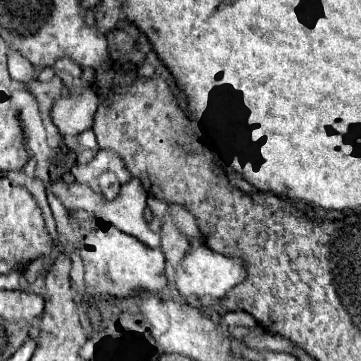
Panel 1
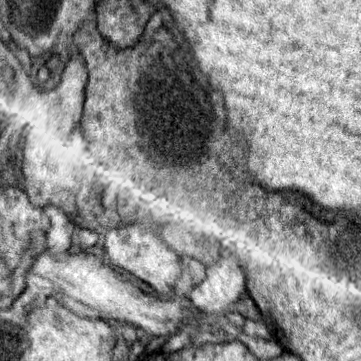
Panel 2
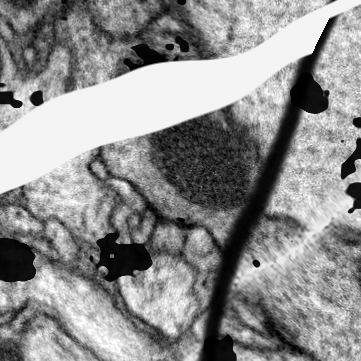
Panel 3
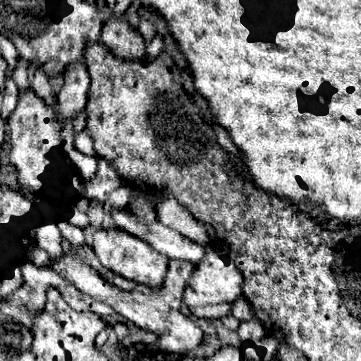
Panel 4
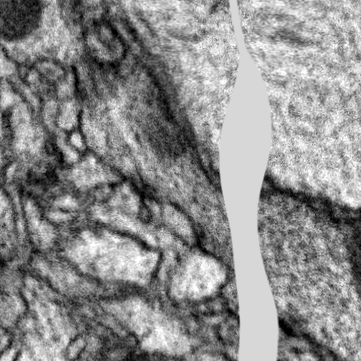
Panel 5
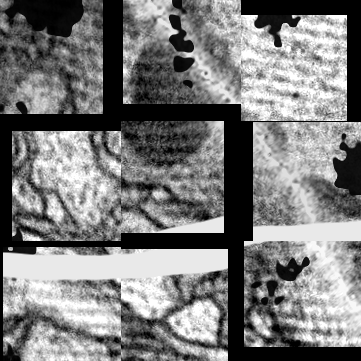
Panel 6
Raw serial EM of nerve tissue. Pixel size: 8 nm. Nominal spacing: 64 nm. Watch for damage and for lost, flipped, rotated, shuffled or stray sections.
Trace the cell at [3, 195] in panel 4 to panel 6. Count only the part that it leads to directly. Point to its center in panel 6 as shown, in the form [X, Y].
[22, 191]

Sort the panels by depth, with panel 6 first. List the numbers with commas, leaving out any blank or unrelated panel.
6, 3, 2, 4, 5, 1

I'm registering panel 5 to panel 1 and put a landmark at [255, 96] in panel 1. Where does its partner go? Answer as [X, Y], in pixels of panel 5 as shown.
[275, 95]

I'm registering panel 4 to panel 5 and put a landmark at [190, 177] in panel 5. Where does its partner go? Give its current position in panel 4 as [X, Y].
[208, 179]

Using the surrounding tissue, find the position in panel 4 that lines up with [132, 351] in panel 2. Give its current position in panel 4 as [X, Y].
[123, 345]

